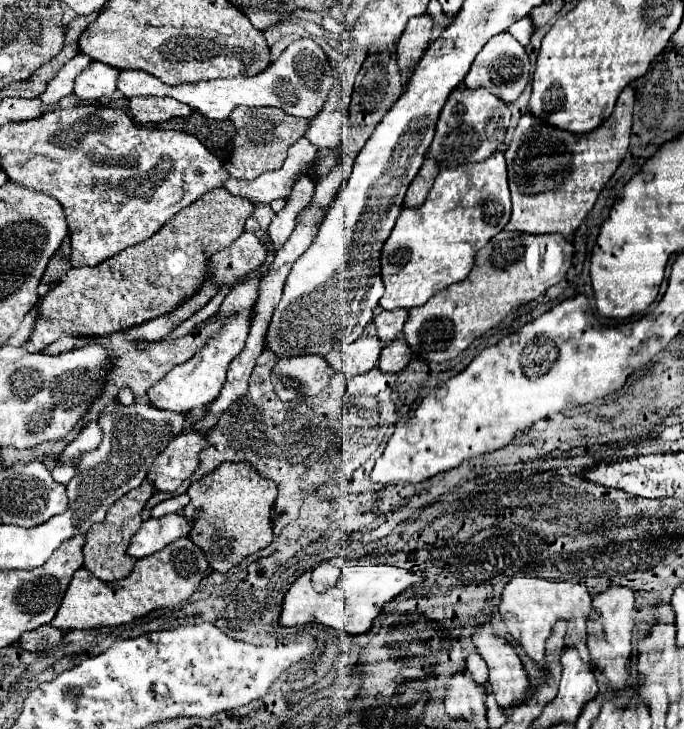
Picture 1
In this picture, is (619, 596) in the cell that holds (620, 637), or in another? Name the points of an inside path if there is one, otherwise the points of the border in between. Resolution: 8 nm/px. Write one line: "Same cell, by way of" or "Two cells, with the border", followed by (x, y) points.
Same cell, by way of (622, 617)

